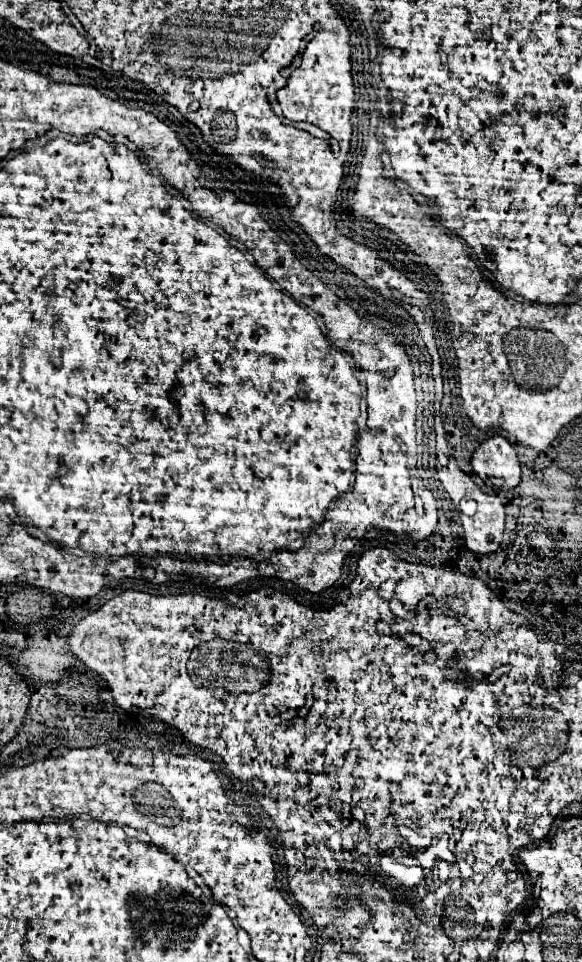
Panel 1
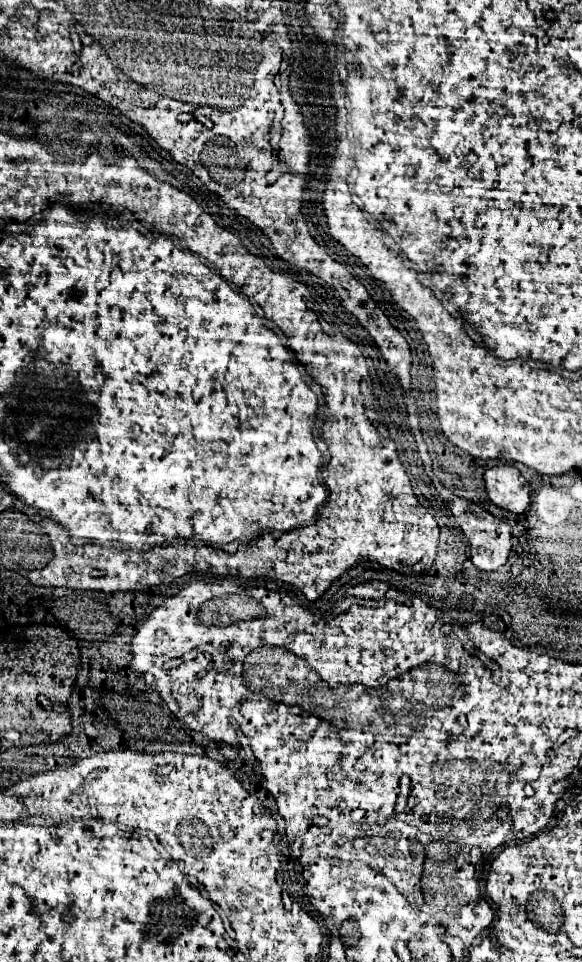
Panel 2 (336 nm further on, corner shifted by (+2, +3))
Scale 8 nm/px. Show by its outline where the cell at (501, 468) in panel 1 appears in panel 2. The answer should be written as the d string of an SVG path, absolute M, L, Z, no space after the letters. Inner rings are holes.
M496 465L484 473L490 501L510 513L522 515L530 509L530 485L514 465Z

